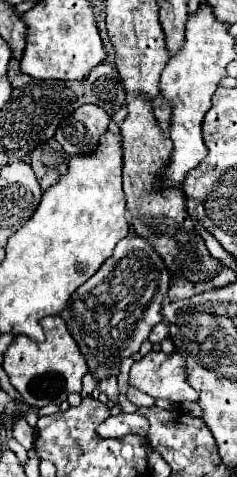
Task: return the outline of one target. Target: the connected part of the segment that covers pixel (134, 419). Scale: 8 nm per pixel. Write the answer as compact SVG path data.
M118 414L118 416L106 418L96 428L96 432L102 438L123 438L127 434L146 436L148 426L150 424L146 424L146 418L142 414Z

